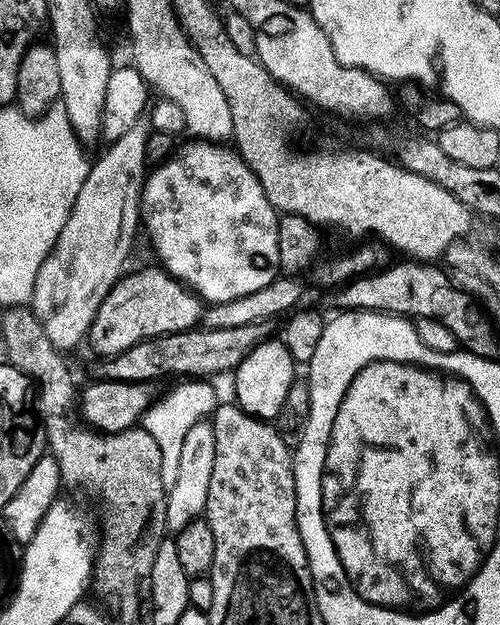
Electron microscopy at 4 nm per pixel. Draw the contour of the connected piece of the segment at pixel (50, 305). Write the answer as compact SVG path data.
M147 108L126 131L126 135L111 142L98 161L95 160L89 166L86 181L78 191L66 224L59 232L54 247L35 277L35 289L32 292L30 308L42 323L43 331L56 349L69 351L68 349L83 344L100 305L125 272L124 267L130 257L142 221L141 191L144 189L144 180L148 174L148 164L145 159L146 141L152 132L151 110Z

